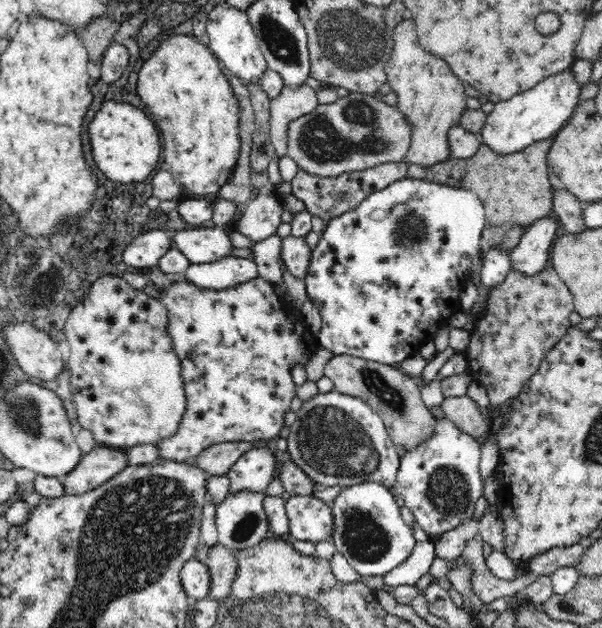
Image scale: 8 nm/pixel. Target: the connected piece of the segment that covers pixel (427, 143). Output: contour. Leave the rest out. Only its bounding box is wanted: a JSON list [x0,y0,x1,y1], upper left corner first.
[384,17,466,169]

